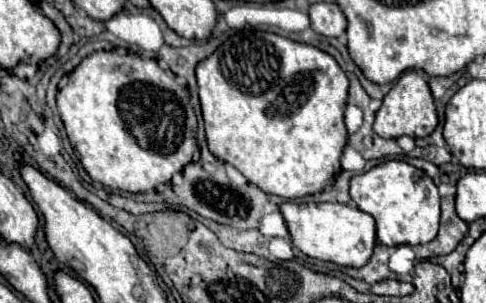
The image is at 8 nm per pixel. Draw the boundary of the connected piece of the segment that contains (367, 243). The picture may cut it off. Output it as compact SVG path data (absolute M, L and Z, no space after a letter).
M281 203L281 215L287 223L291 241L305 255L337 265L363 267L373 255L375 219L353 205L343 203Z

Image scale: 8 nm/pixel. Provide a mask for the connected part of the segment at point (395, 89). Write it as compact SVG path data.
M405 71L391 87L391 91L383 97L383 105L375 115L373 131L385 139L397 139L401 135L417 139L433 133L435 127L437 127L437 111L427 81L415 71Z

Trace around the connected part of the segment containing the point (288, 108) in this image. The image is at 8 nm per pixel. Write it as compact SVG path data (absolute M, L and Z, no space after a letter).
M239 31L207 59L199 61L195 75L209 151L217 159L231 163L249 183L265 193L295 199L319 193L335 179L335 171L341 169L341 151L347 143L343 113L349 79L329 53L269 31Z

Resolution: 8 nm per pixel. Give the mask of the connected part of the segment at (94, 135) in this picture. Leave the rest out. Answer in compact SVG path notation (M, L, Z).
M113 49L111 51L93 51L91 55L87 55L67 75L67 83L57 91L57 109L59 109L59 117L61 117L63 125L65 125L67 137L71 141L71 147L79 153L79 161L81 161L83 169L87 171L87 175L93 181L99 181L99 183L103 183L105 187L111 187L111 189L123 189L123 191L129 191L129 193L145 193L145 191L151 191L157 185L169 181L173 173L183 171L185 163L191 161L191 155L197 149L197 139L195 139L195 133L197 133L197 117L195 117L193 107L189 105L189 93L187 93L187 89L183 89L181 85L177 85L175 79L173 79L173 75L169 71L161 69L155 59L141 59L139 55L127 55L127 53L121 55L121 53L113 51Z

